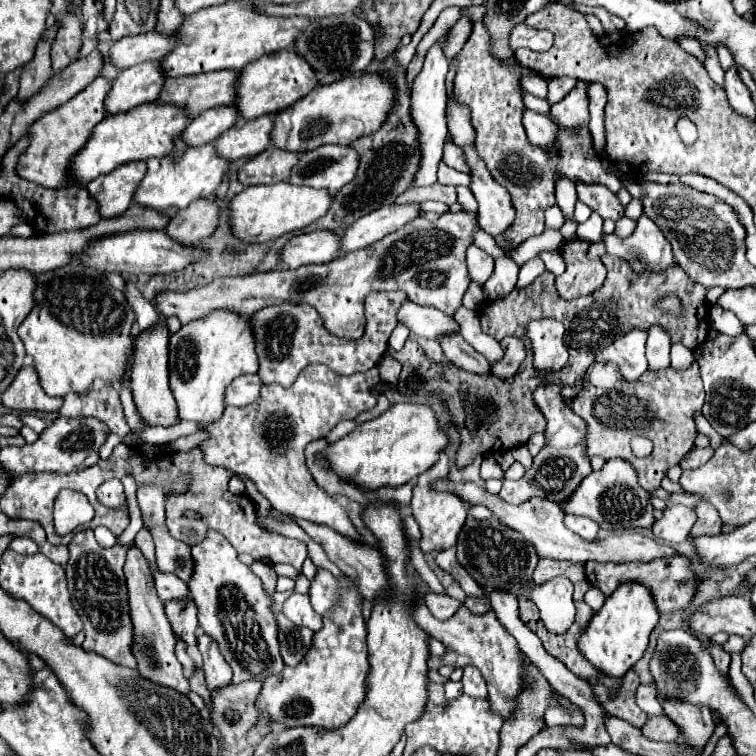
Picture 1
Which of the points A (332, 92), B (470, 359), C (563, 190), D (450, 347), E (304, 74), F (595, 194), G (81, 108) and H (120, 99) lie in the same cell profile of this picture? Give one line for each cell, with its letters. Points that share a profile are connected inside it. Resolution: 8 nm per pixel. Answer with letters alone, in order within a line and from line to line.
A
B D
C
E
F
G
H

